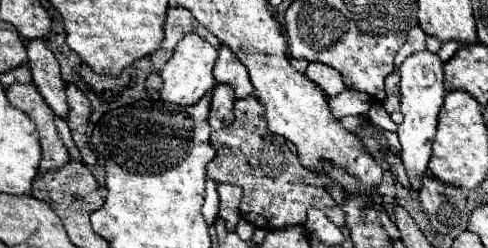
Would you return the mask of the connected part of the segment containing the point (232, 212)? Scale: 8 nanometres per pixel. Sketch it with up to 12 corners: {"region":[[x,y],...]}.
{"region":[[218,183],[220,211],[226,229],[234,231],[242,189]]}

